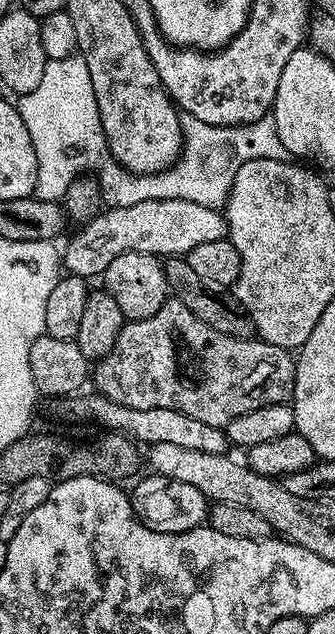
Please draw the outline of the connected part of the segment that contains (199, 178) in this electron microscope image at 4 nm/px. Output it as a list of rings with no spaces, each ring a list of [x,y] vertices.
[[[79,53],[60,59],[48,59],[45,74],[41,76],[37,89],[33,89],[33,93],[28,95],[18,96],[17,106],[21,113],[21,121],[25,121],[25,129],[29,129],[33,153],[37,153],[37,185],[34,198],[45,201],[62,200],[75,178],[96,171],[99,183],[105,189],[105,203],[108,208],[138,205],[141,201],[184,199],[197,201],[197,205],[219,209],[226,204],[227,195],[233,185],[233,177],[237,177],[237,169],[241,169],[245,161],[288,158],[286,149],[281,145],[281,137],[277,137],[277,129],[270,118],[236,127],[218,127],[187,117],[183,119],[183,153],[179,156],[179,160],[166,171],[159,171],[155,175],[131,174],[120,163],[116,163],[108,152],[97,109],[97,97],[93,97],[93,81],[89,81],[89,65]]]

